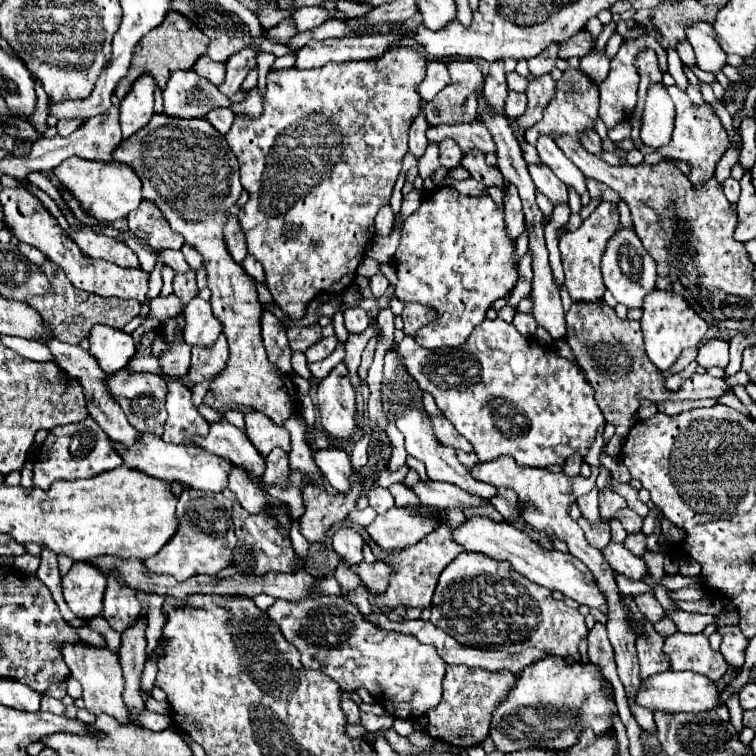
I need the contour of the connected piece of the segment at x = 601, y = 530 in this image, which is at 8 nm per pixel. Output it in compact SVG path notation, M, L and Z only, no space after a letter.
M580 517L578 525L584 529L586 539L590 541L590 545L594 545L596 549L604 549L610 543L610 521L590 523L584 517Z

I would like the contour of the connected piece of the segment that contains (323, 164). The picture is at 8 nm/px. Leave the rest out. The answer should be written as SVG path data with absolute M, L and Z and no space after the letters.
M398 47L398 49L390 49L384 53L382 61L348 61L348 63L330 63L324 65L320 69L310 69L310 71L302 71L302 69L282 69L282 71L270 71L266 77L266 93L264 93L264 113L258 119L244 119L244 117L236 117L226 141L232 149L232 153L238 159L238 167L240 167L240 183L242 187L248 191L250 199L248 203L240 209L238 213L238 223L240 229L246 237L248 243L248 253L254 255L262 267L264 267L264 275L266 275L266 287L272 293L274 303L290 317L290 319L302 319L306 305L318 295L318 293L330 293L330 295L338 295L344 293L344 289L348 289L356 277L356 267L364 257L364 251L370 243L370 239L374 237L374 217L380 211L380 207L384 207L390 201L390 193L394 189L394 183L402 171L402 159L408 153L406 145L408 145L408 129L412 125L412 121L418 117L420 109L422 109L422 99L418 97L416 85L418 81L422 81L424 77L424 69L426 69L426 59L410 49L410 47Z

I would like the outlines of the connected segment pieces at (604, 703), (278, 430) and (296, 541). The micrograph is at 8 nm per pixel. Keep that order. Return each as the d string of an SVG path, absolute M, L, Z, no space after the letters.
M544 657L526 667L508 699L494 711L490 737L502 753L520 749L570 749L588 727L594 735L612 733L616 703L612 685L594 663L566 663L564 657Z
M262 413L246 415L246 435L262 457L268 457L274 447L290 453L290 435L286 429L274 425L268 417L262 417Z
M292 520L292 527L290 531L290 538L292 542L292 547L296 549L296 557L300 557L300 561L302 559L306 559L306 555L308 555L308 547L310 547L310 543L304 539L304 536L300 533L300 521Z

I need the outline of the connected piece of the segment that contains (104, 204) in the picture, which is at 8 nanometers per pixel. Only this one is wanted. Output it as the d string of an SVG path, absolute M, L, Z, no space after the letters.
M80 157L66 159L62 165L54 167L52 173L56 179L76 197L76 201L82 205L86 213L90 213L98 221L118 221L124 219L130 211L138 209L142 201L142 185L136 177L136 173L122 163L98 163L98 161L86 161Z

